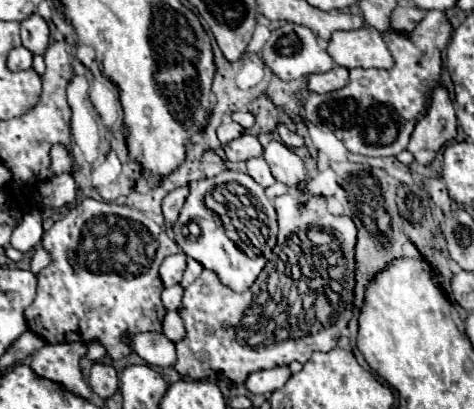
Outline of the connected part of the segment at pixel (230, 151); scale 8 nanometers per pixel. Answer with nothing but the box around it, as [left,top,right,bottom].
[224,135,262,163]

